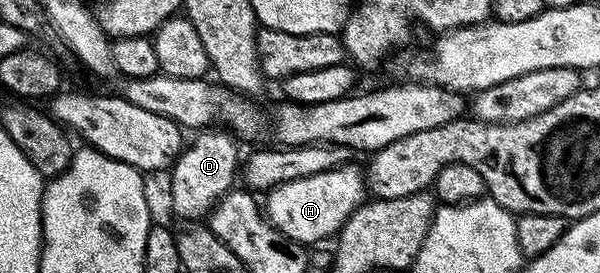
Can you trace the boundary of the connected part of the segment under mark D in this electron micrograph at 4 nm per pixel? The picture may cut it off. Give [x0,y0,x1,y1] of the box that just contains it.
[168,128,240,220]

